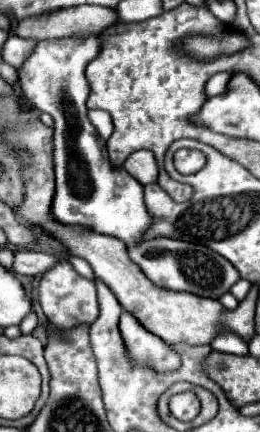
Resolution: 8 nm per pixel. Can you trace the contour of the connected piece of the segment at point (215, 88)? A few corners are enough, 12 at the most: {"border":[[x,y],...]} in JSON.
{"border":[[218,72],[206,82],[206,96],[218,96],[226,90],[228,72]]}

